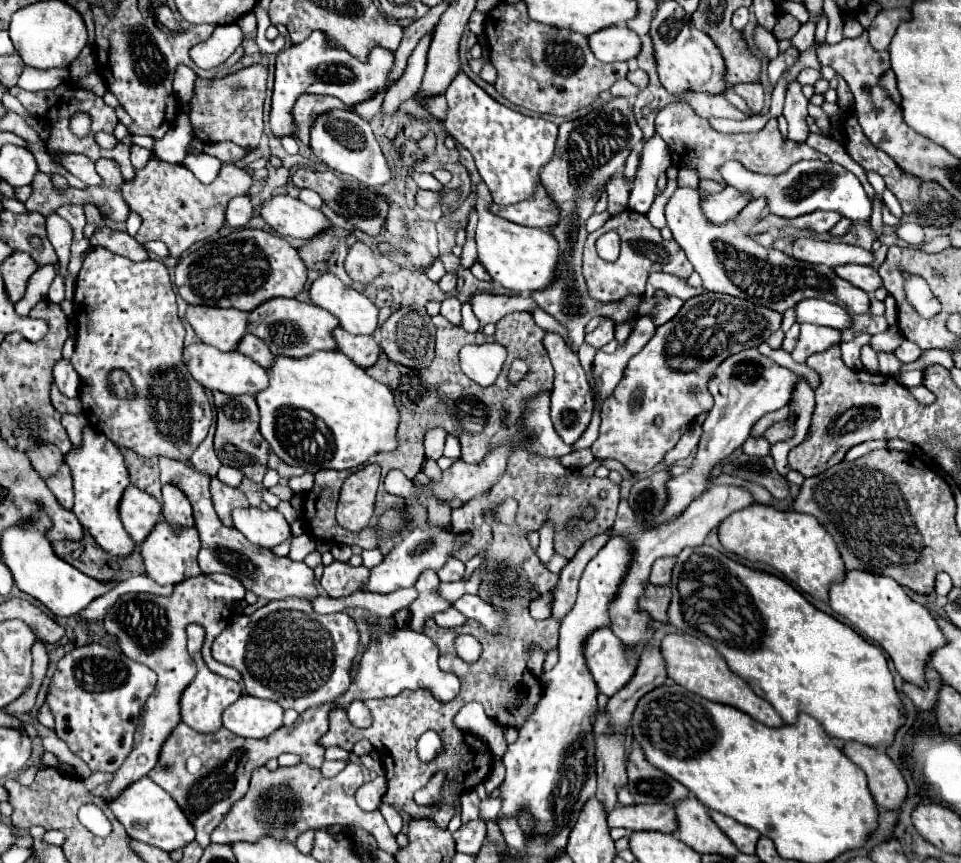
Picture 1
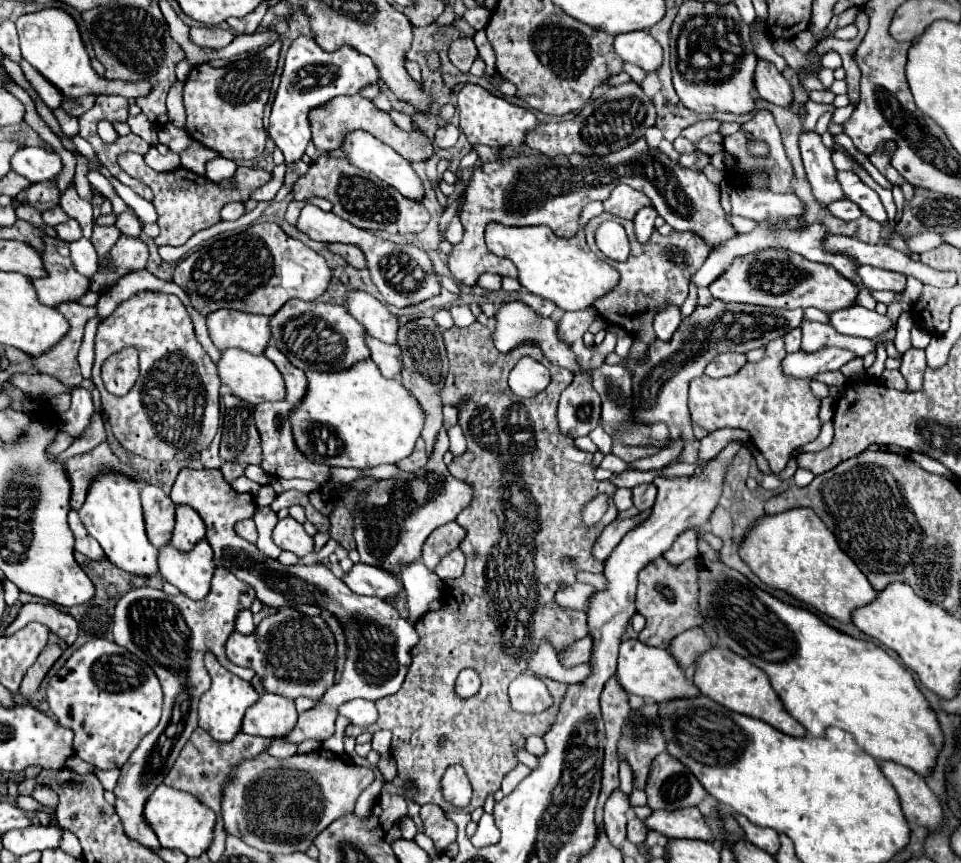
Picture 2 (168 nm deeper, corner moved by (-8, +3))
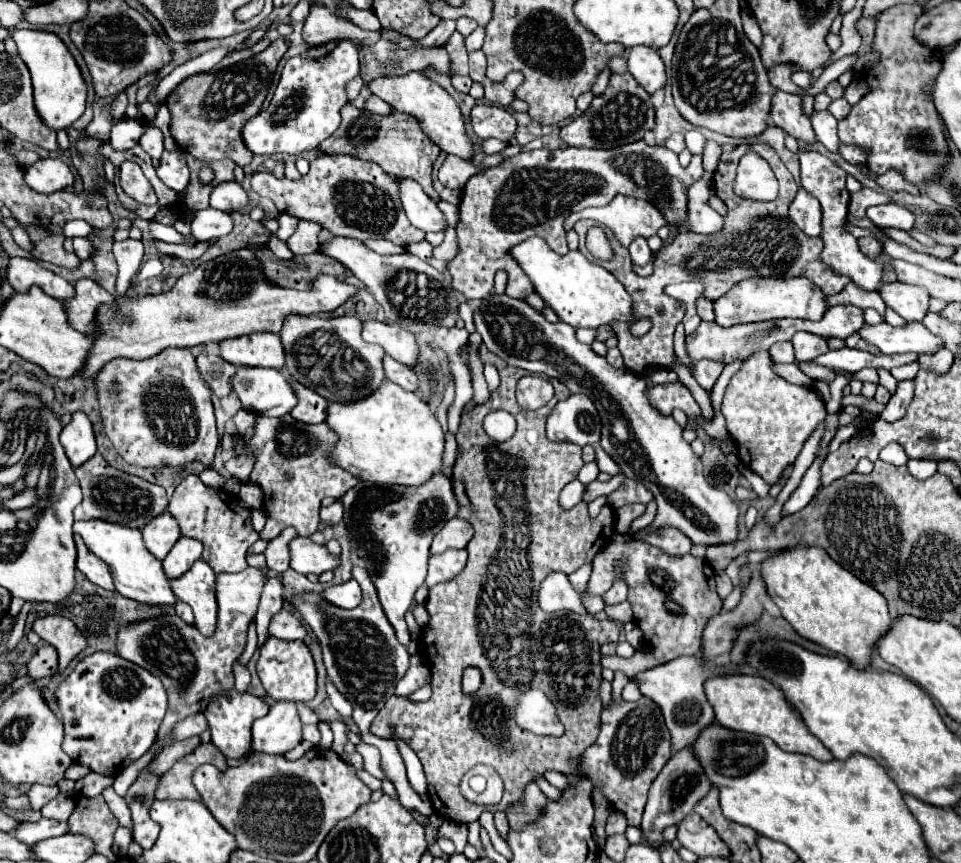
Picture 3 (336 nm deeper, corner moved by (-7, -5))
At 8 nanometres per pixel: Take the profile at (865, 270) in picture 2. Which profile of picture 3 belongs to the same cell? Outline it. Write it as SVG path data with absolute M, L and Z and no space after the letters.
M899 281L883 285L881 297L905 321L923 321L923 317L929 311L929 299L931 299L925 289L911 287Z

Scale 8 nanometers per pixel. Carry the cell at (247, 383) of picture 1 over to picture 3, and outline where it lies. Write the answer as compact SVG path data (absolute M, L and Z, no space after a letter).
M239 367L233 377L233 389L243 407L257 415L283 417L297 405L295 389L275 369Z

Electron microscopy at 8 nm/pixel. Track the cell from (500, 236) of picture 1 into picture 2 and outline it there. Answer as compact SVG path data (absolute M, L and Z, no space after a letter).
M490 223L486 227L486 247L504 259L510 259L518 269L520 287L542 299L554 301L564 311L578 311L590 307L596 297L608 293L618 281L616 269L600 261L586 245L584 229L570 239L558 237L548 227L510 227Z

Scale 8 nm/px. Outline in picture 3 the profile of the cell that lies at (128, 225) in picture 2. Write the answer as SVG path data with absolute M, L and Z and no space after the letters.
M121 241L121 243L113 243L113 255L115 261L119 265L119 271L125 271L125 289L129 289L129 279L139 271L141 261L143 261L143 243L141 241Z

